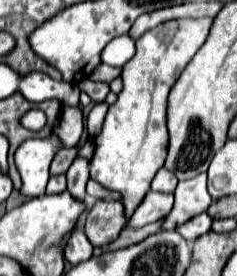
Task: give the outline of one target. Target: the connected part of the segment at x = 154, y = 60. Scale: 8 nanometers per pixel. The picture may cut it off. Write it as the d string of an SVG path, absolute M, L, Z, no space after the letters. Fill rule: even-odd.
M172 19L144 33L136 41L136 55L122 67L124 89L118 101L108 107L104 127L94 139L94 157L90 161L90 177L102 187L120 191L126 215L130 217L136 205L150 189L150 181L164 165L168 131L166 131L166 97L186 69L190 59L208 39L212 19Z

